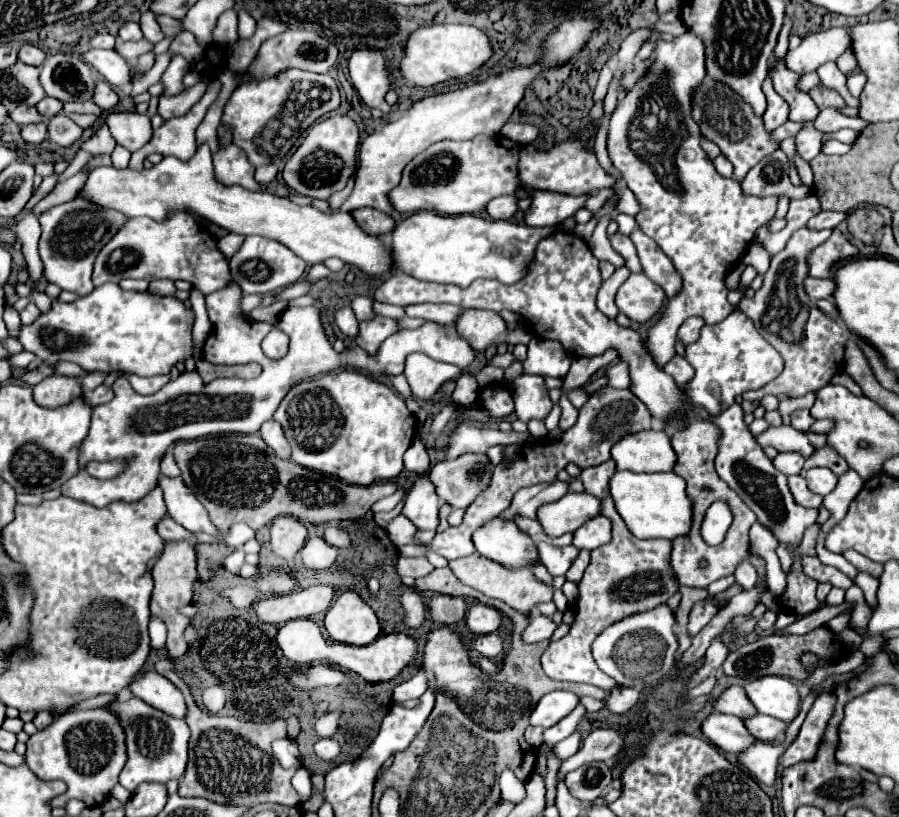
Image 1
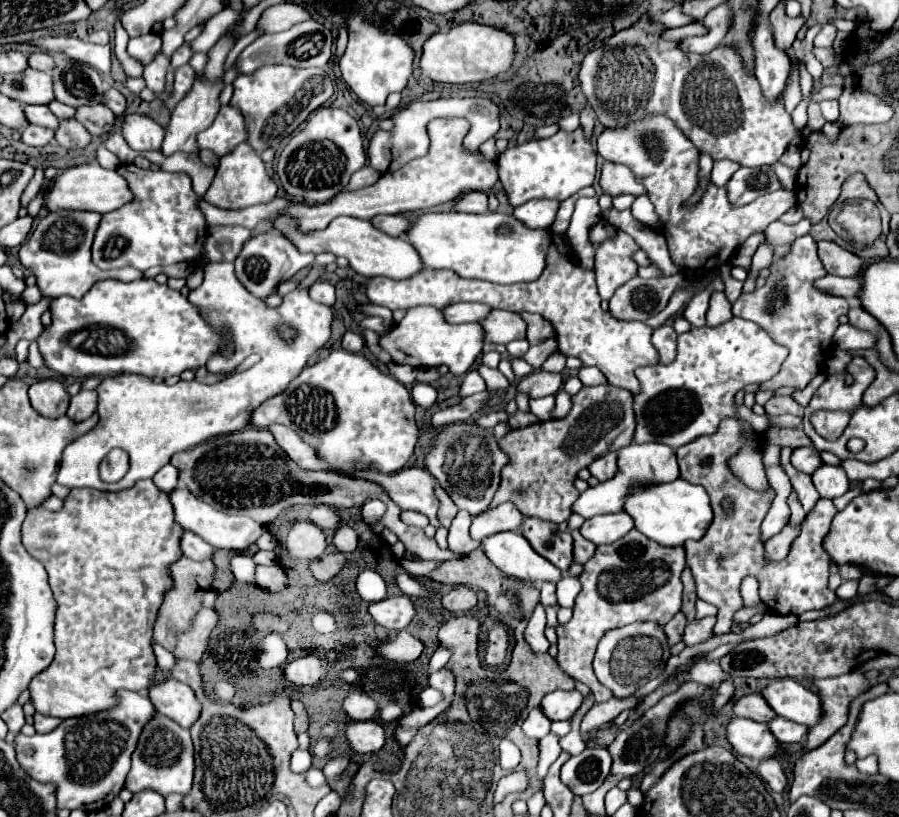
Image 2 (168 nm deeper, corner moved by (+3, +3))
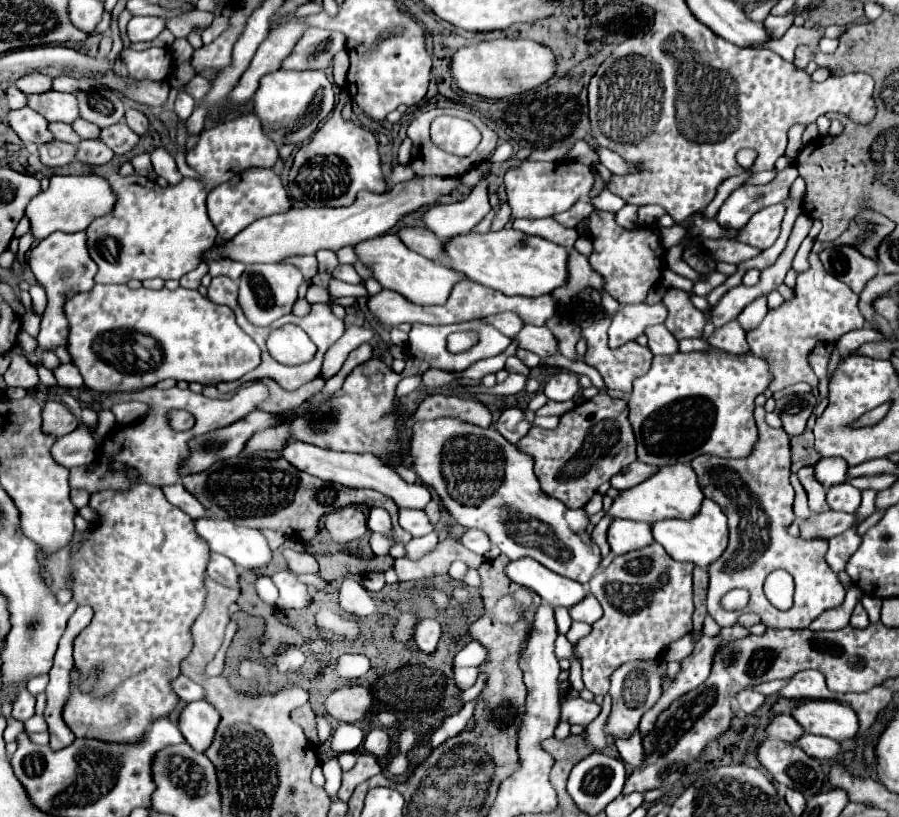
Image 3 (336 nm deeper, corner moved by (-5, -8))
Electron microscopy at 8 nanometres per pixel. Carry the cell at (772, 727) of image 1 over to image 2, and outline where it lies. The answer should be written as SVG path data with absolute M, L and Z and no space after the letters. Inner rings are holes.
M781 716L773 718L767 726L769 726L769 730L777 736L777 740L783 742L783 744L803 742L805 736L807 736L807 730L809 730L807 726L801 726L801 724L797 724L797 722L789 722L789 720L781 718Z

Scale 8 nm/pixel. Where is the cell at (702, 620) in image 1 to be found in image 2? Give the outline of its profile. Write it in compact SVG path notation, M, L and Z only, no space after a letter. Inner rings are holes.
M715 616L689 622L685 628L685 634L683 634L685 646L695 646L695 644L709 640L713 636L713 626L715 626Z

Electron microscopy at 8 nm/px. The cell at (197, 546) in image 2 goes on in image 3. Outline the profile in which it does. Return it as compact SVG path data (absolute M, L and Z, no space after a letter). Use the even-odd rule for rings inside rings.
M211 552L209 555L209 563L207 563L207 577L215 579L217 583L225 585L225 587L239 587L239 571L237 567L225 557L225 555L217 555Z

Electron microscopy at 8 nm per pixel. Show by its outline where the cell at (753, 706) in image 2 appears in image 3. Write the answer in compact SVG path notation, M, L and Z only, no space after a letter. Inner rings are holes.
M779 713L779 715L771 717L765 731L767 731L767 737L777 737L787 743L795 743L805 733L803 727L787 713Z

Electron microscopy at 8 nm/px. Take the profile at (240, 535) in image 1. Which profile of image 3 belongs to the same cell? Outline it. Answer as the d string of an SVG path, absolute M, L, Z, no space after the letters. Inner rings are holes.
M199 517L195 531L209 543L211 551L229 557L243 569L259 569L271 561L271 549L259 529L239 527L217 517Z

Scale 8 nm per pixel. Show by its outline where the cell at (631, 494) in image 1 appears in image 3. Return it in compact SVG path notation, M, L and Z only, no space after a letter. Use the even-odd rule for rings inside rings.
M703 499L703 505L701 505L699 513L691 519L655 521L651 525L651 533L653 533L653 539L663 545L663 549L667 551L667 555L671 559L675 559L675 561L693 561L699 567L707 567L709 563L713 563L721 555L721 551L725 551L725 543L729 539L725 513L711 499Z

